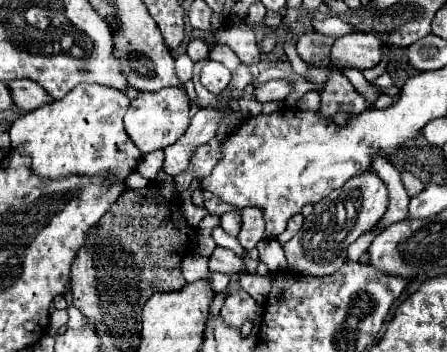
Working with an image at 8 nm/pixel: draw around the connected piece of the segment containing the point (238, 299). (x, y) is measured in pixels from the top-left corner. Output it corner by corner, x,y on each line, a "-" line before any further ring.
235,273
231,275
233,281
229,285
231,289
231,295
225,299
225,305
221,309
221,315
223,319
231,325
231,327
241,327
241,323
245,319
259,319
261,313
263,313
263,305
259,305
257,301
253,301
237,283
237,277
241,277
241,273

